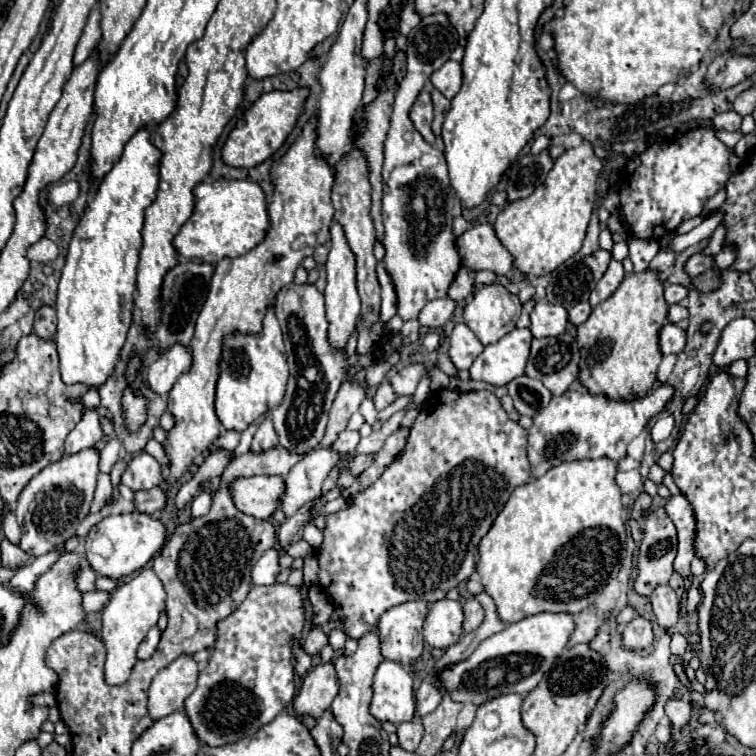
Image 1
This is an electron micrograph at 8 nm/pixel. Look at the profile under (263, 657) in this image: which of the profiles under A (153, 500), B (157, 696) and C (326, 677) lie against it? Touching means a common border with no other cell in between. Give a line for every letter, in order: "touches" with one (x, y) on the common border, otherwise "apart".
A: apart
B: touches (193, 690)
C: touches (294, 696)

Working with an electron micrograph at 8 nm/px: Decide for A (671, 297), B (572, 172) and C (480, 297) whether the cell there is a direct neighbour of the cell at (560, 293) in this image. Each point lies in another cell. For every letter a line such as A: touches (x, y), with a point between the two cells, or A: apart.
A: apart
B: touches (560, 265)
C: apart

